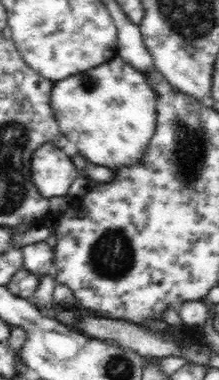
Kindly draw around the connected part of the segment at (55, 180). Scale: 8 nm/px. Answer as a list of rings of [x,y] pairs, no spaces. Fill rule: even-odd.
[[[52,142],[42,144],[31,159],[32,181],[37,190],[53,202],[63,198],[77,178],[77,169],[71,157]]]

